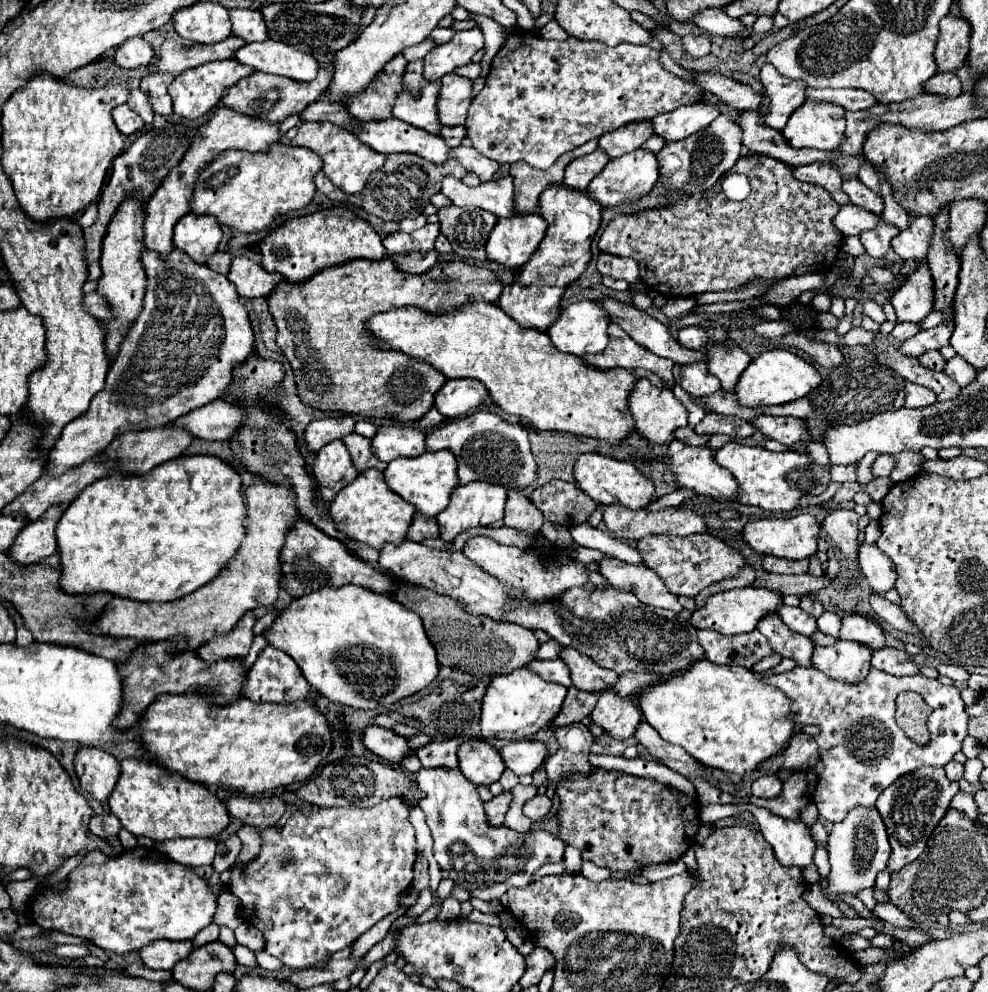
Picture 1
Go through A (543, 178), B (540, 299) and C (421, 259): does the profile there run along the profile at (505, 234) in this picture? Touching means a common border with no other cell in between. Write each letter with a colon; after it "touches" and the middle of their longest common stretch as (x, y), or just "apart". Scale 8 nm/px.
A: touches (527, 213)
B: touches (541, 241)
C: apart

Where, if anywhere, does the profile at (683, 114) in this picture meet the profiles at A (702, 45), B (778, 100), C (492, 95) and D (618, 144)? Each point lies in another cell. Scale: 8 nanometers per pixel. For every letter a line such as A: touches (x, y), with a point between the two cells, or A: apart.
A: apart
B: apart
C: touches (676, 108)
D: touches (652, 126)

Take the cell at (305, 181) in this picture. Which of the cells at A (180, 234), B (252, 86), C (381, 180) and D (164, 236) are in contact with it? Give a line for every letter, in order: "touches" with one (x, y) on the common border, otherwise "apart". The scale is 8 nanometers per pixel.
A: touches (207, 215)
B: apart
C: touches (314, 182)
D: touches (217, 156)

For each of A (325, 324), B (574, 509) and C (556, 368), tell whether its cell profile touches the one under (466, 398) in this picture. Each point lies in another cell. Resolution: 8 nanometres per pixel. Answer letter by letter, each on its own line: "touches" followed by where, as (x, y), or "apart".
A: touches (437, 392)
B: apart
C: touches (477, 380)

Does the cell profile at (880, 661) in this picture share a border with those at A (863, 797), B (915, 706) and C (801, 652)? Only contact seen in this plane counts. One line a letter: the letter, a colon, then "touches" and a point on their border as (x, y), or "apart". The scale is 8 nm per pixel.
A: touches (893, 674)
B: apart
C: apart

